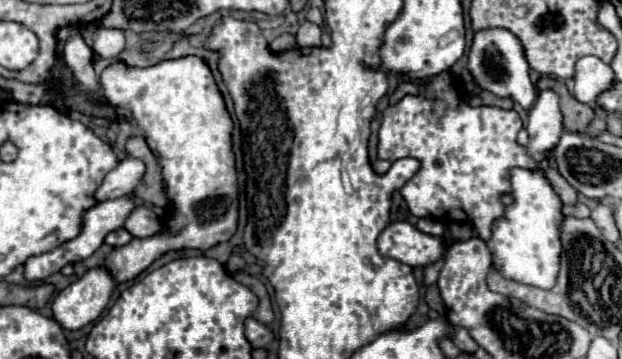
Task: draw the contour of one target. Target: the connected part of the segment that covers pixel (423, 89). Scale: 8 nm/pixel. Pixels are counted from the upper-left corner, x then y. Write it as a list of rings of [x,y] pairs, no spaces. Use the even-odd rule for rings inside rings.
[[[444,71],[432,78],[411,79],[411,77],[403,77],[405,81],[413,81],[419,89],[417,95],[405,95],[395,107],[387,107],[383,111],[383,117],[381,117],[381,129],[379,129],[379,159],[387,159],[387,161],[399,161],[399,159],[405,159],[405,157],[413,157],[421,163],[419,171],[399,189],[399,193],[403,195],[403,199],[407,201],[407,207],[409,211],[415,215],[415,217],[435,217],[439,221],[459,221],[459,223],[467,223],[475,229],[477,237],[481,237],[483,241],[489,241],[491,239],[491,225],[495,225],[495,221],[499,217],[503,217],[503,197],[505,195],[511,195],[511,169],[531,169],[531,157],[527,157],[527,149],[521,147],[517,143],[517,133],[523,129],[523,123],[521,123],[521,117],[517,115],[517,111],[513,109],[499,109],[499,107],[489,107],[489,105],[481,105],[481,107],[471,107],[468,100],[461,99],[463,96],[459,90],[459,87],[449,71]]]

